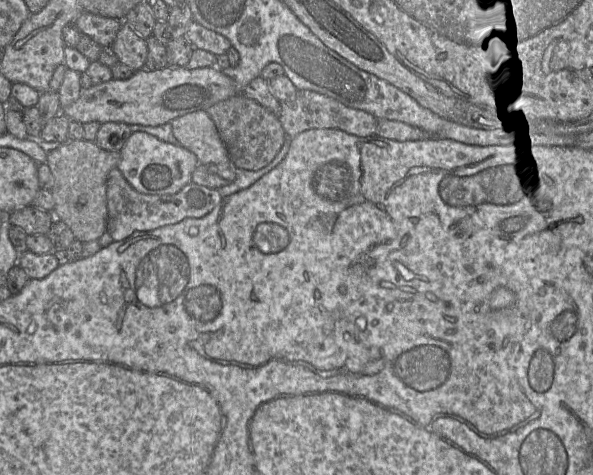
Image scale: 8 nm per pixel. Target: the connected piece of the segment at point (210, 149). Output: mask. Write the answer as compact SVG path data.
M205 110L177 117L171 124L181 146L194 153L199 164L231 165L228 150Z

